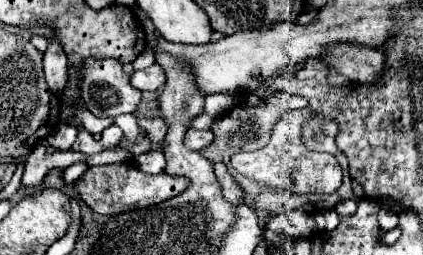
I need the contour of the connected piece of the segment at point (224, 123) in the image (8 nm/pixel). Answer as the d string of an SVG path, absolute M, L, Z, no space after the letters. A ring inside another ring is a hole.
M276 91L274 95L270 97L264 97L258 105L254 107L248 107L244 103L238 103L234 105L228 113L224 113L222 117L214 119L210 131L214 133L214 141L200 149L198 153L202 157L206 157L208 161L212 163L218 163L222 161L226 167L230 167L230 159L234 153L240 153L240 151L258 151L262 149L268 141L270 141L270 135L272 135L272 129L276 125L276 121L286 113L286 111L292 111L292 109L304 109L308 107L308 101L304 97L298 97L298 95L292 95L292 93L284 93L284 91Z

